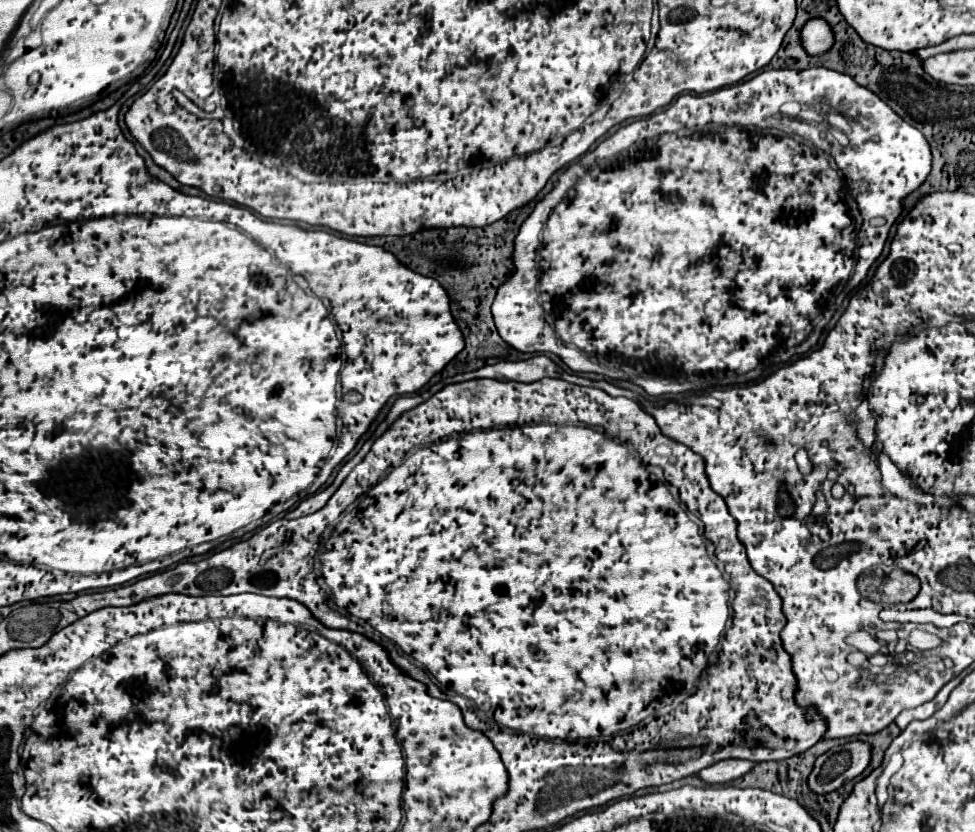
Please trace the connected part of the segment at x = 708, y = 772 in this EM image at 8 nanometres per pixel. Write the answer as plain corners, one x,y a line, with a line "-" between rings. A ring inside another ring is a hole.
721,760
709,768
703,768
699,772
699,776
707,784
725,784
725,782
745,776
755,766
757,766
757,762
751,762
751,760

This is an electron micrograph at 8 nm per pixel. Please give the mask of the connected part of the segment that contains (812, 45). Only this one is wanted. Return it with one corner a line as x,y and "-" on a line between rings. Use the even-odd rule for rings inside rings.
809,20
801,30
801,44
807,54
823,54
833,46
833,32
825,20

